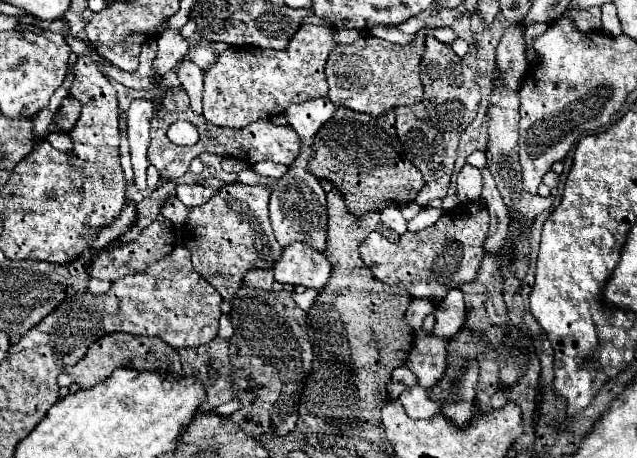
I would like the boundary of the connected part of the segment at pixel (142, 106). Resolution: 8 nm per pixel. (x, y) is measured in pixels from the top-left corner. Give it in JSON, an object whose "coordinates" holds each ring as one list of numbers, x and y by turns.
{"coordinates":[[134,99,128,109,128,139,134,169,134,185,140,191,146,189,146,167,150,165,146,157,146,149,150,143,150,121,152,103,146,99]]}

